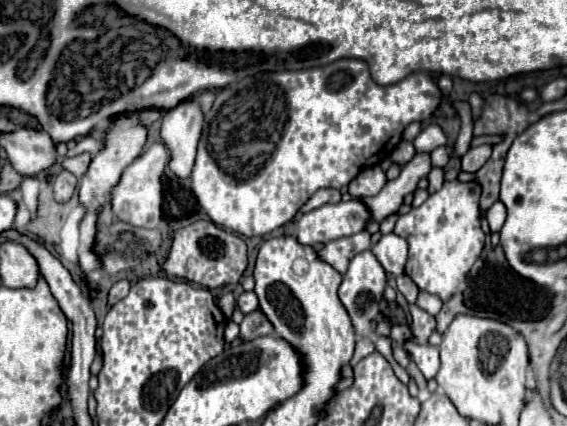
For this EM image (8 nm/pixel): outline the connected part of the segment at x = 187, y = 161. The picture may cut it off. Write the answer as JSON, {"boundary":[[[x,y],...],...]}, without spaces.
{"boundary":[[[185,100],[165,112],[161,138],[169,150],[169,170],[177,178],[189,178],[201,130],[203,112],[195,100]]]}

